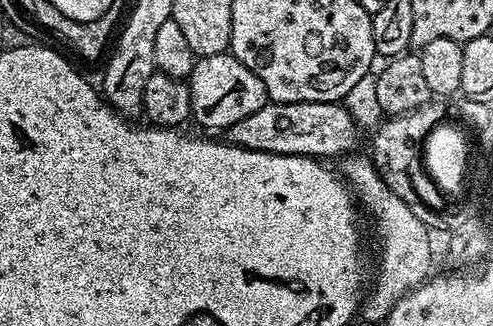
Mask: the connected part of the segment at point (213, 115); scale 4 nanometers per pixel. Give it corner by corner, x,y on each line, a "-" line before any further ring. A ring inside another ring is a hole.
229,51
211,56
200,56
194,61
194,69
188,77
190,85
190,115
193,123
203,124
206,128
231,128
240,118
248,118
248,114
256,114
260,106
268,103
266,87
244,62
240,62

